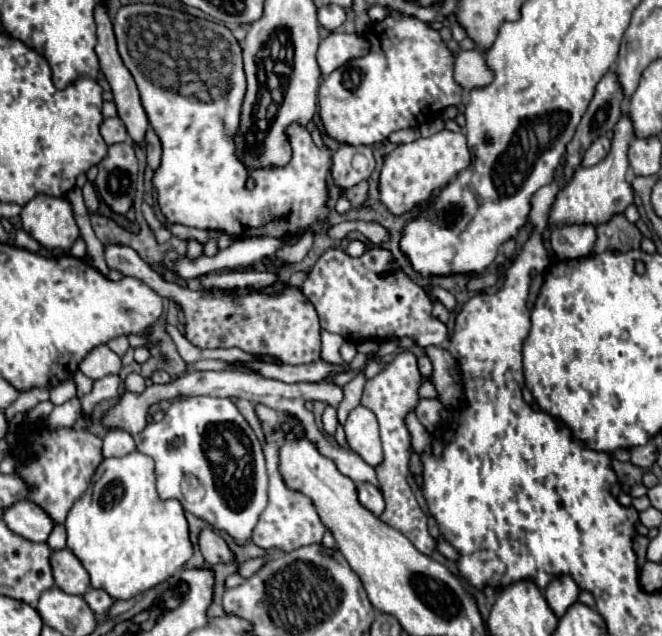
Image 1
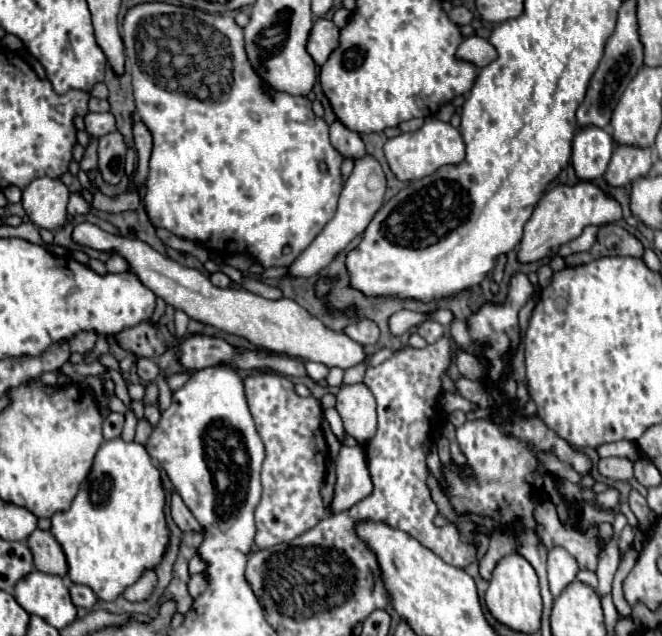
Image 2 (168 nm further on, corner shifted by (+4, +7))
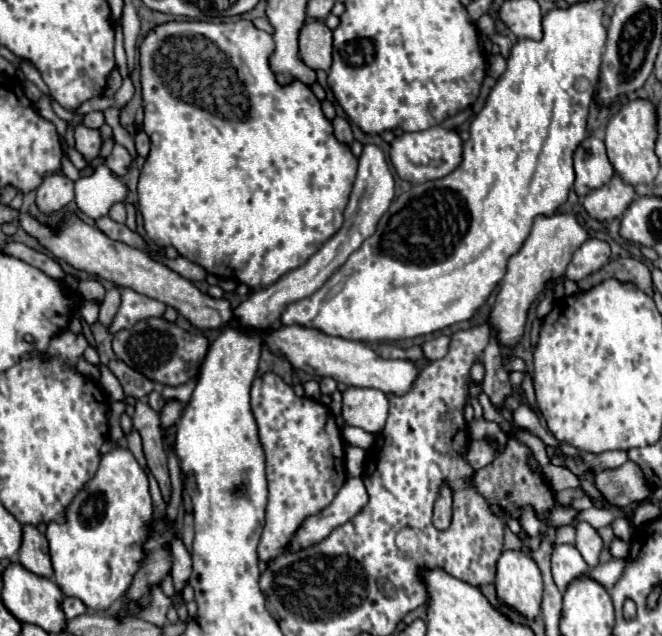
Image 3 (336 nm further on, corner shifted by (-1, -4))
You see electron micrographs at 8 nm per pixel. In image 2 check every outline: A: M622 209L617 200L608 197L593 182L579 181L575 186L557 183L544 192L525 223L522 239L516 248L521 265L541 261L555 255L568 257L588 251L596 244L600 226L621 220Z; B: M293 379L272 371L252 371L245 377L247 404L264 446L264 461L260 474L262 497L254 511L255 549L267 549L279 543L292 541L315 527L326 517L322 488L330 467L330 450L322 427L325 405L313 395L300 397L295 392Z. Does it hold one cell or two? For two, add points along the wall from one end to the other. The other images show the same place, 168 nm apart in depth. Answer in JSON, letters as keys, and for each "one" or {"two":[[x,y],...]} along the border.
{"A":{"two":[[599,226],[588,225],[576,237],[563,244],[558,249],[558,254]]},"B":"one"}

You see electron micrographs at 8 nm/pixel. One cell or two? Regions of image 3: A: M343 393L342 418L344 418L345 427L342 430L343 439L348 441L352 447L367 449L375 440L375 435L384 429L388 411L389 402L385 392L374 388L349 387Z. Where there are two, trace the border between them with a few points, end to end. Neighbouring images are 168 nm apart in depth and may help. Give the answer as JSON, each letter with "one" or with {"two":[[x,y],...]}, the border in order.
{"A":{"two":[[345,426],[352,425],[374,435]]}}

